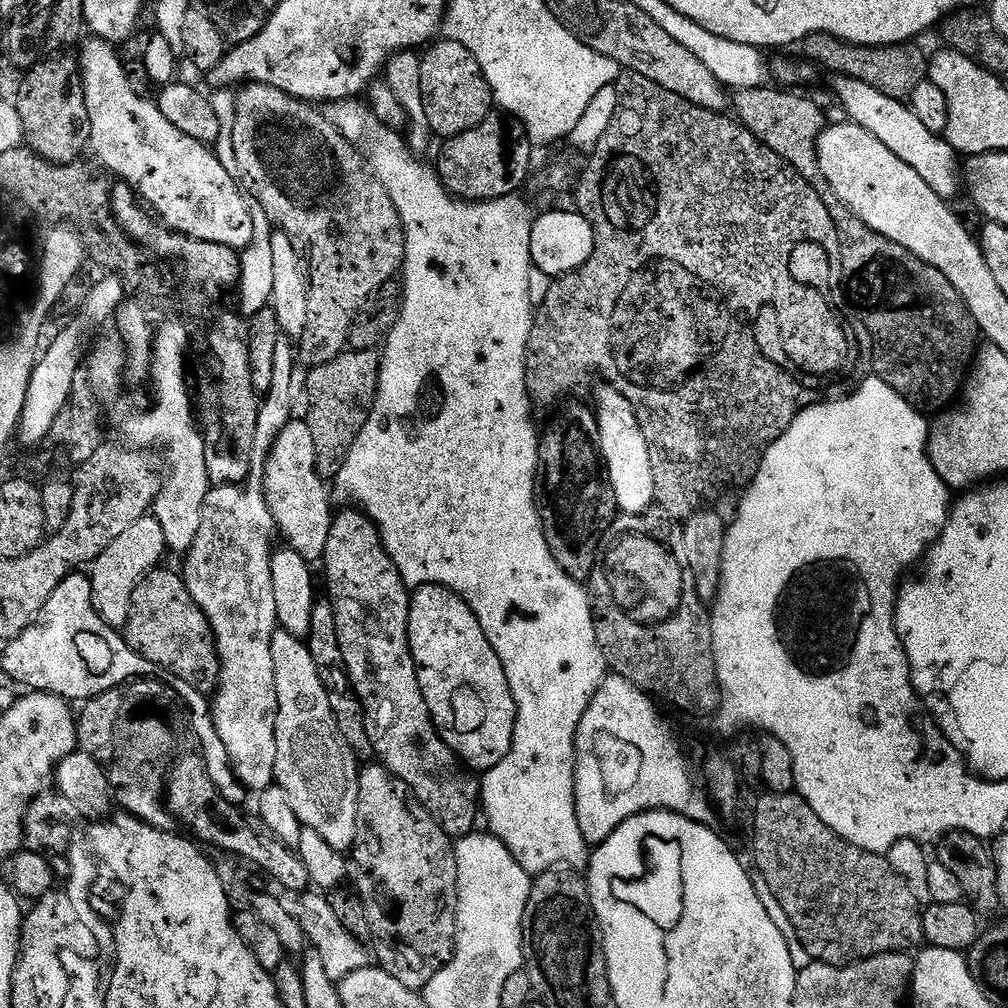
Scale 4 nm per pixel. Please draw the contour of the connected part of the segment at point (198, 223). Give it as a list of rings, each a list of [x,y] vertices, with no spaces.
[[[99,38],[85,39],[78,48],[80,77],[90,114],[91,155],[100,159],[101,169],[109,168],[113,177],[128,183],[173,231],[237,250],[249,248],[254,238],[252,208],[237,177],[222,166],[209,145],[198,143],[172,125],[155,99],[140,96],[130,88],[125,61],[116,48],[113,41]]]

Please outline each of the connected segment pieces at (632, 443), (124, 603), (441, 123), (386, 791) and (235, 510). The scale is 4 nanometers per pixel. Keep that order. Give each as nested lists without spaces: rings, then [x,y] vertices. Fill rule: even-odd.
[[[604,386],[597,394],[594,408],[596,421],[600,424],[600,452],[604,455],[608,477],[614,486],[617,509],[621,513],[629,512],[632,518],[639,517],[648,507],[653,507],[656,487],[654,470],[650,466],[650,450],[636,417],[636,409],[619,390],[611,386]]]
[[[149,514],[134,522],[134,526],[126,530],[126,534],[114,538],[114,542],[106,546],[104,553],[92,561],[92,605],[110,627],[120,630],[127,625],[134,590],[140,584],[140,579],[163,561],[160,559],[166,556],[167,547],[166,534],[162,534],[162,526],[157,522],[155,515]]]
[[[437,39],[420,56],[420,65],[422,106],[426,106],[428,125],[437,137],[451,138],[466,134],[466,130],[474,130],[474,126],[481,124],[494,111],[492,91],[482,74],[482,66],[478,66],[474,54],[470,54],[466,46],[453,40]]]
[[[368,762],[360,770],[360,789],[358,790],[358,834],[356,843],[351,849],[350,856],[356,859],[356,888],[360,891],[360,900],[364,903],[364,912],[368,915],[368,928],[372,931],[372,940],[376,943],[374,960],[379,967],[385,968],[402,986],[423,990],[456,955],[456,894],[458,891],[458,866],[456,865],[456,849],[453,837],[447,836],[442,826],[413,796],[412,792],[395,774],[388,771],[379,762]]]
[[[253,474],[248,477],[246,483],[241,486],[238,484],[222,484],[209,487],[206,494],[206,502],[202,510],[202,526],[198,530],[198,538],[194,538],[194,546],[186,553],[188,560],[182,567],[182,575],[194,602],[206,614],[210,622],[213,634],[216,635],[216,649],[220,655],[220,682],[216,685],[216,691],[211,697],[212,705],[210,711],[212,721],[218,730],[218,738],[226,745],[226,752],[230,754],[230,762],[234,774],[244,783],[244,787],[249,793],[259,794],[273,787],[276,779],[276,763],[278,762],[278,738],[276,737],[276,715],[280,707],[278,706],[278,694],[276,693],[276,667],[274,666],[274,654],[272,653],[272,639],[278,631],[276,623],[276,611],[274,610],[274,578],[272,577],[272,553],[274,543],[272,544],[272,532],[277,531],[276,520],[272,516],[271,509],[268,508],[268,497],[264,495],[264,481],[259,475]]]

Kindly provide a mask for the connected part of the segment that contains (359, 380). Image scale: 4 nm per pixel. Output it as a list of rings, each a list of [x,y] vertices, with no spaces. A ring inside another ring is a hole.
[[[345,350],[340,353],[338,358],[309,371],[308,404],[312,409],[306,413],[306,419],[310,426],[310,434],[314,437],[316,469],[326,482],[335,481],[346,458],[350,458],[350,450],[354,446],[358,434],[362,434],[362,426],[366,426],[368,410],[374,406],[376,401],[376,391],[380,381],[380,358],[381,353],[376,350]]]

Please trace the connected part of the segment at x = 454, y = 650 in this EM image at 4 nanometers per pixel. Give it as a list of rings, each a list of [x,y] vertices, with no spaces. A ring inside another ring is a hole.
[[[437,584],[415,589],[408,601],[408,641],[416,663],[418,686],[422,686],[422,698],[426,698],[436,733],[469,769],[483,774],[498,766],[498,762],[510,754],[516,729],[516,703],[506,678],[504,663],[498,658],[494,646],[490,646],[490,638],[486,638],[470,606],[466,606],[466,602],[449,588]]]

